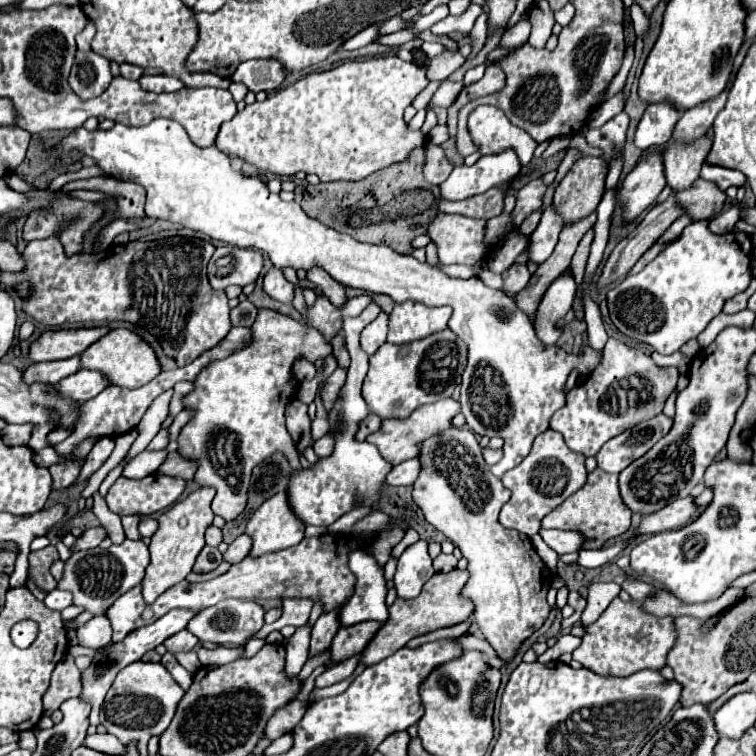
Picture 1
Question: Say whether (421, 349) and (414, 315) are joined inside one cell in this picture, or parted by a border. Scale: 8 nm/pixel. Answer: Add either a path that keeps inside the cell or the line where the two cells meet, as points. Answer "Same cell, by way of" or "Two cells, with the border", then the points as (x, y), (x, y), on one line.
Two cells, with the border (386, 342), (395, 345), (409, 344), (410, 342), (423, 340), (428, 336), (433, 336), (438, 332), (449, 329)

